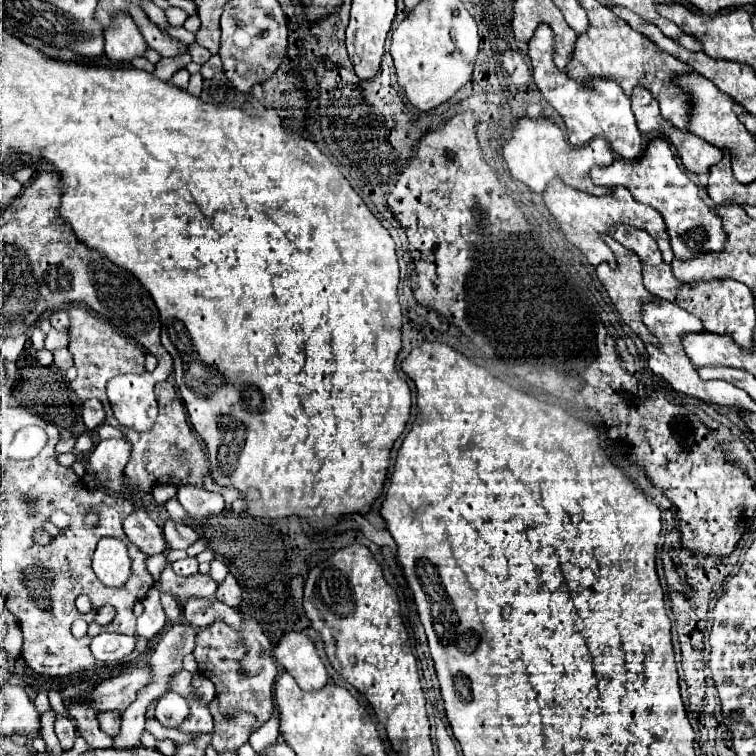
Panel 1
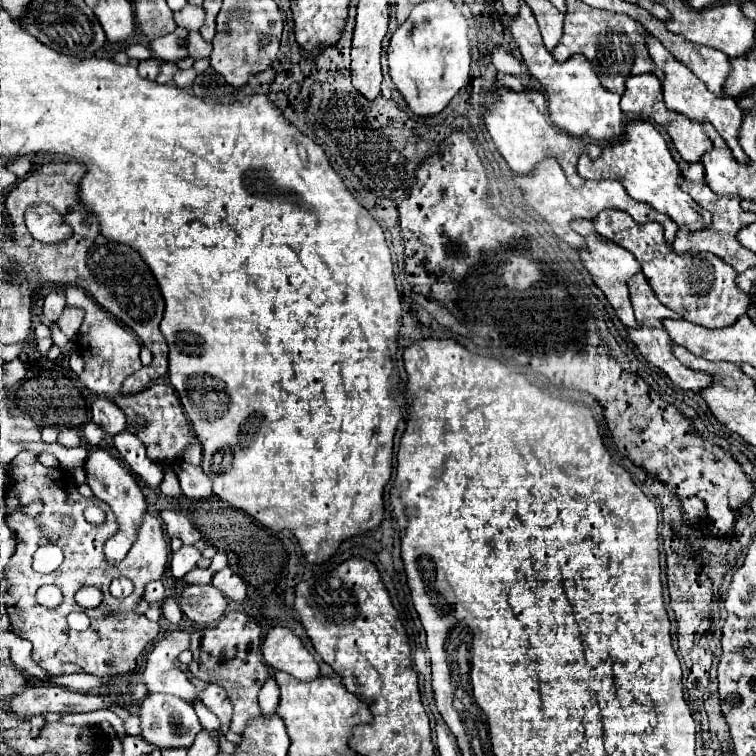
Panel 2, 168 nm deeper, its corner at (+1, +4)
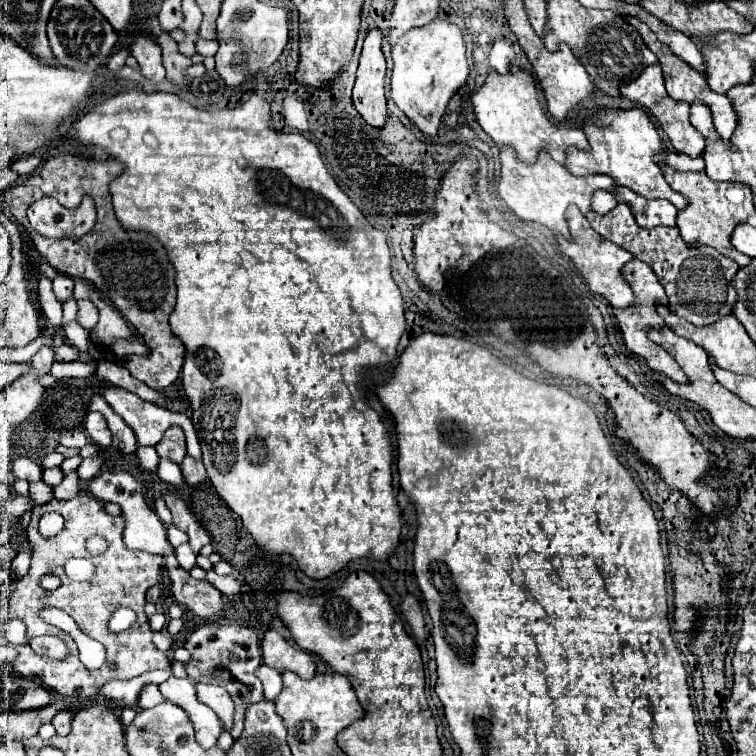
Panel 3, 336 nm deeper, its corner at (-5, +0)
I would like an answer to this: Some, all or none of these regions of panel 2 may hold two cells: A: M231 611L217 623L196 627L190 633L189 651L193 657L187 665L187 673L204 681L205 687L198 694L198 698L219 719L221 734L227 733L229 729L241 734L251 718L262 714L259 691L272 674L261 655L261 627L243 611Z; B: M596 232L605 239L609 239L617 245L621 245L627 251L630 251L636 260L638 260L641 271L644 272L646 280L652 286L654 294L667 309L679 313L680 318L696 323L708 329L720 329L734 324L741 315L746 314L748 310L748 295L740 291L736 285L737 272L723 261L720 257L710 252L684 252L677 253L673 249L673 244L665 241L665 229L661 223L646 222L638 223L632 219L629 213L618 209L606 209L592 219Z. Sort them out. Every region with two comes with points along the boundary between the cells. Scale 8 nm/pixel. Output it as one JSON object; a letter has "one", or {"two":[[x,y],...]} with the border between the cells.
{"A":{"two":[[205,684],[215,683],[225,690],[232,706],[229,728]]},"B":"one"}

